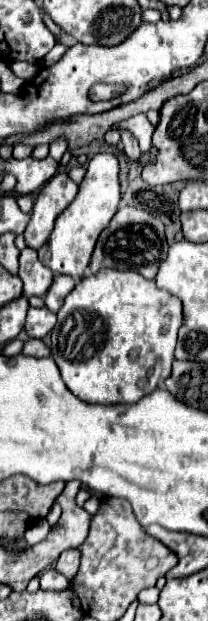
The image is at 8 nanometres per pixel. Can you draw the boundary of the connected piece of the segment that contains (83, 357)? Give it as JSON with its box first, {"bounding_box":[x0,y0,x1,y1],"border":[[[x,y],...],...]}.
{"bounding_box":[50,268,182,404],"border":[[[102,268],[84,278],[58,312],[58,322],[50,332],[52,358],[56,360],[68,390],[90,404],[132,404],[150,394],[168,376],[174,360],[176,334],[182,324],[182,304],[176,296],[160,290],[154,280],[146,280],[132,270]]]}

